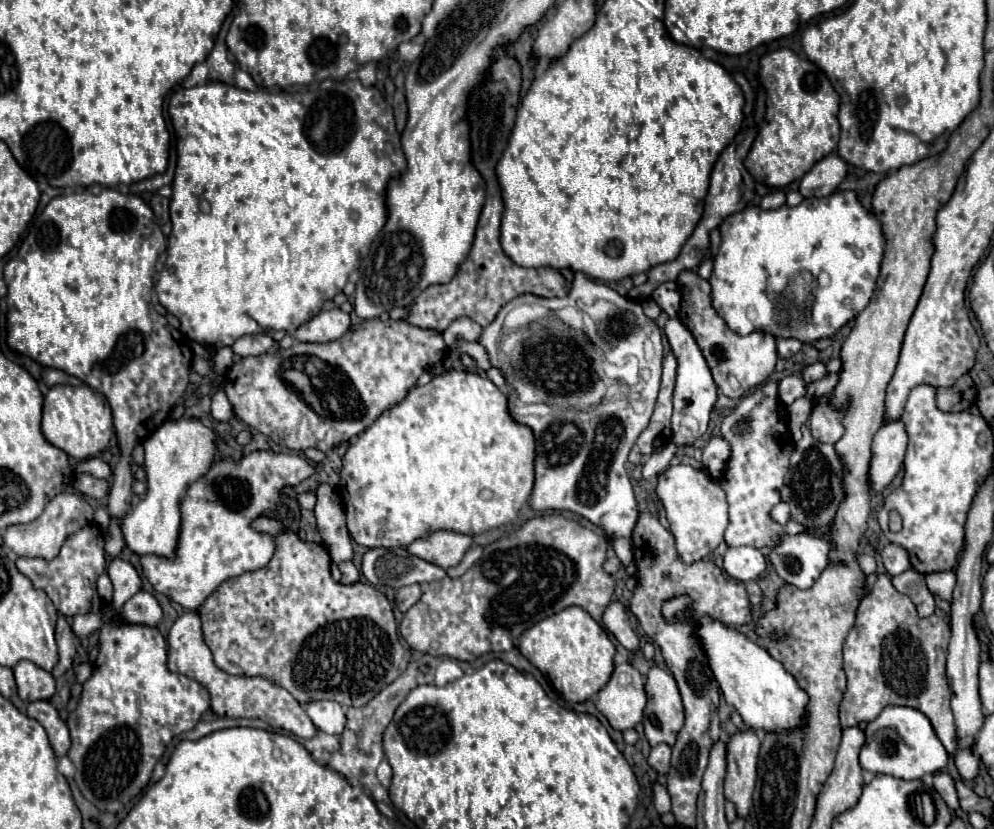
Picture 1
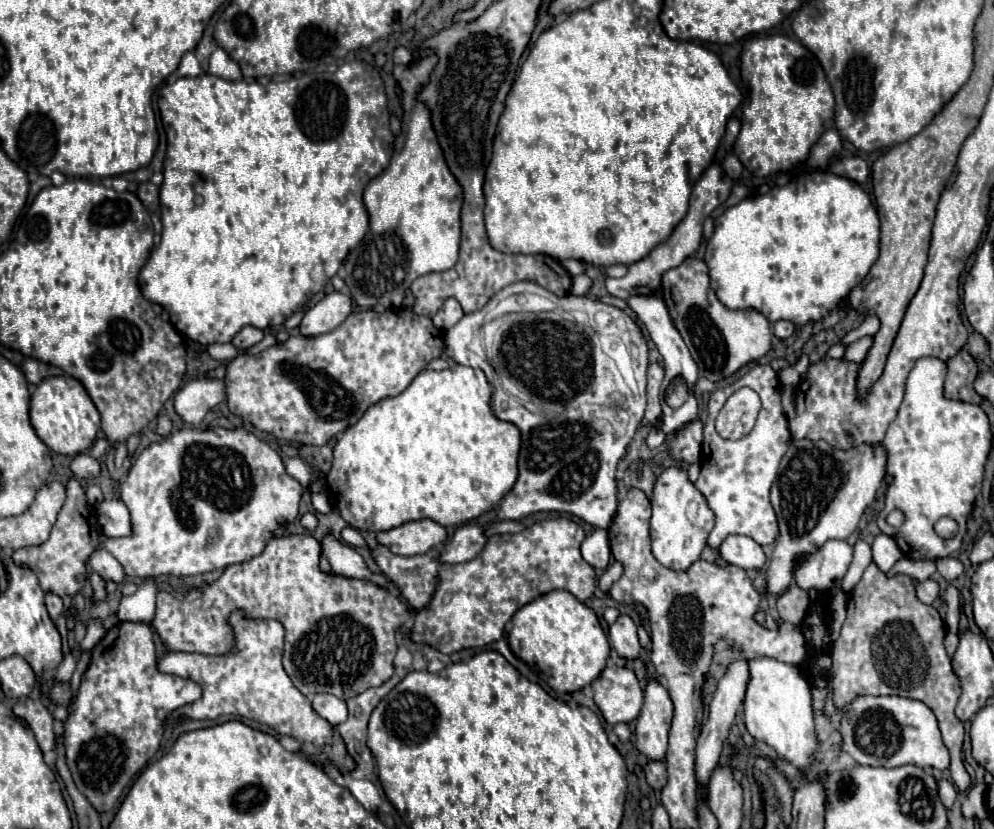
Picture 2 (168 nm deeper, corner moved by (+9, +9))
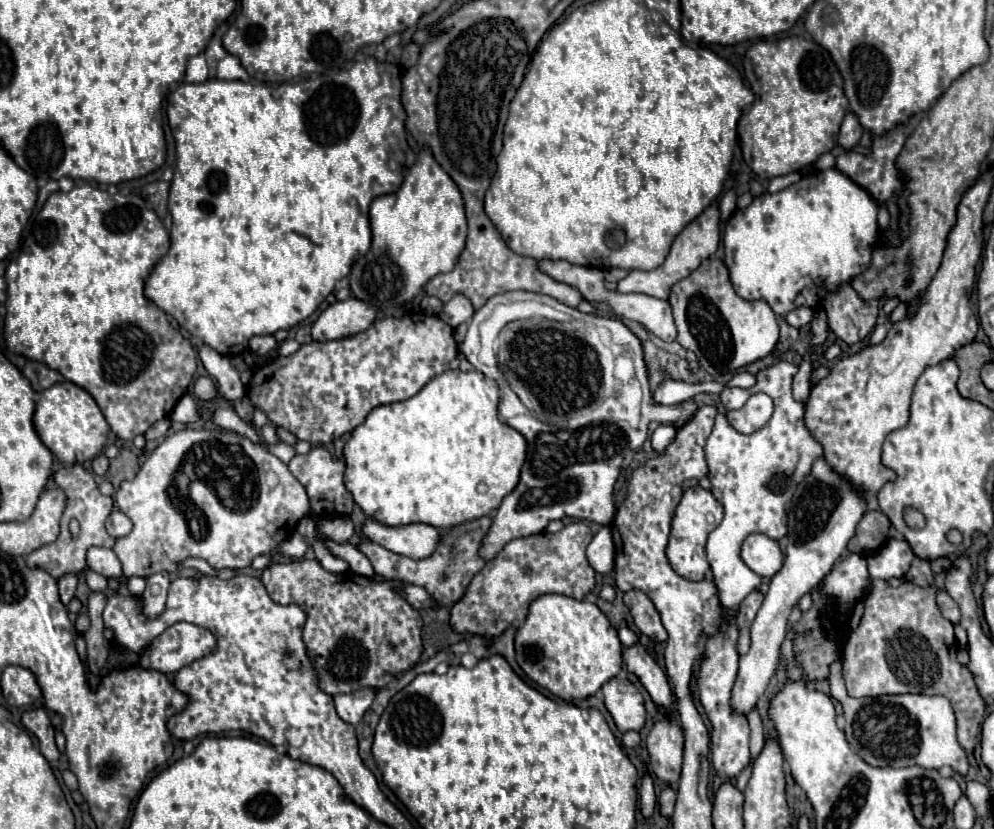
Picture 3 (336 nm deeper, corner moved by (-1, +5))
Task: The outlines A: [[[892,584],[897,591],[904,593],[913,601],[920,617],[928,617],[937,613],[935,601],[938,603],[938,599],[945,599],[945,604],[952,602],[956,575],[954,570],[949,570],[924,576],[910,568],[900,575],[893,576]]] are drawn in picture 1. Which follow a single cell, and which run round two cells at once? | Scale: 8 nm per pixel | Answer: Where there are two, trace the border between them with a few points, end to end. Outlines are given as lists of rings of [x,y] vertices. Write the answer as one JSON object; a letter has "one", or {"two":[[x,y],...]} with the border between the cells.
{"A":{"two":[[925,576],[926,586],[937,599]]}}

